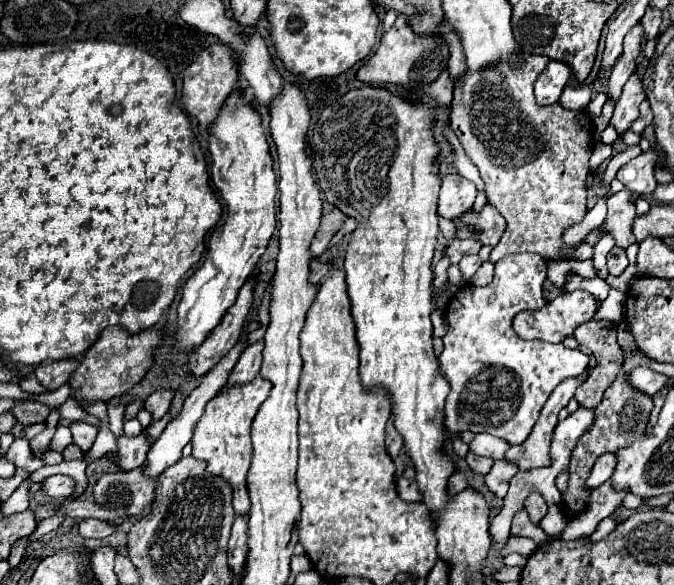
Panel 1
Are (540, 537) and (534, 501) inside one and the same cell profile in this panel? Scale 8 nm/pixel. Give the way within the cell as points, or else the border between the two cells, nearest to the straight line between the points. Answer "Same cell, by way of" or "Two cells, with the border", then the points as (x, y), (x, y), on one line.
Two cells, with the border (524, 507), (525, 510), (527, 510), (527, 512), (529, 513), (529, 518), (531, 519), (531, 522), (535, 524), (535, 526), (540, 526)

